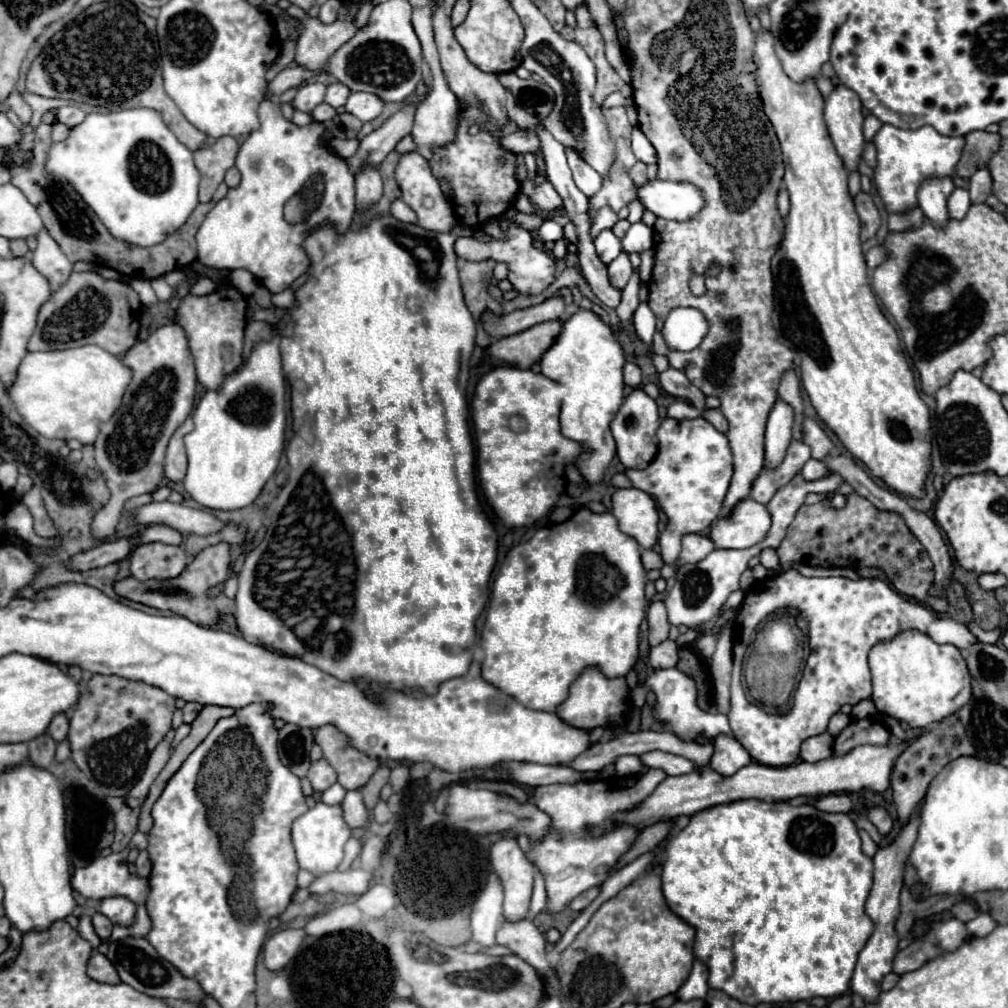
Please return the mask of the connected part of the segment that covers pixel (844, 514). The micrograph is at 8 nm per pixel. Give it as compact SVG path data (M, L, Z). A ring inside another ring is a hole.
M855 492L847 496L843 508L833 508L829 500L821 500L813 506L803 504L795 520L787 528L787 536L777 548L783 570L793 564L809 566L875 566L881 568L889 582L901 594L925 600L925 592L933 582L933 562L923 544L905 528L905 520L897 512L881 512Z

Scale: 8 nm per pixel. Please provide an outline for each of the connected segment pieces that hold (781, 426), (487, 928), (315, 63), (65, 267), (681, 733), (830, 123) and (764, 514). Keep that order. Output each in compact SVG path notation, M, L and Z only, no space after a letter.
M781 398L773 404L769 418L767 418L767 430L765 430L765 464L775 468L781 464L785 450L791 442L791 426L793 426L793 408L785 404Z
M491 870L471 906L473 940L481 946L495 944L495 932L503 922L503 888L499 876Z
M289 6L287 12L303 24L303 32L297 38L295 62L307 70L321 72L333 52L337 52L345 42L357 34L353 22L333 22L323 24L319 18L311 18L303 8Z
M45 228L37 234L37 250L33 252L33 264L43 276L49 278L53 290L65 284L73 270L73 264L67 260L59 244L49 236L49 232L45 232Z
M667 668L667 670L655 670L647 680L647 688L651 688L657 696L657 706L653 708L653 716L665 724L667 730L675 732L683 740L695 740L699 734L705 734L707 738L715 738L719 734L733 736L729 728L729 720L725 714L719 712L705 712L697 706L697 688L695 682L679 672L677 668Z
M837 84L825 100L825 122L829 128L829 136L845 162L845 168L857 170L857 162L865 146L861 130L863 108L859 96L851 88Z
M751 498L735 504L731 514L719 516L711 524L709 538L715 548L749 548L761 542L771 526L767 508Z

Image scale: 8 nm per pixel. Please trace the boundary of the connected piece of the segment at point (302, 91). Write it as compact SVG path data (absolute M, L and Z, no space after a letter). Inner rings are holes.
M309 82L309 84L305 84L303 88L299 88L299 92L297 92L295 100L293 100L293 106L295 106L297 110L309 114L317 104L323 102L323 98L325 98L325 88L327 88L327 86L321 84L321 82Z

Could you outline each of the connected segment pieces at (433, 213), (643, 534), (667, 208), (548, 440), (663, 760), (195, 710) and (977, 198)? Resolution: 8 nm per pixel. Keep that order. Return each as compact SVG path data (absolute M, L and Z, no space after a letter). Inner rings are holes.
M407 152L401 156L401 160L395 168L395 180L401 190L401 200L413 208L413 212L417 214L417 224L421 228L433 230L433 232L451 232L453 230L453 226L457 224L453 208L445 200L441 186L439 186L439 180L431 174L429 162L419 152Z
M617 488L611 504L621 532L633 536L643 548L653 548L659 538L659 514L653 498L637 488Z
M649 180L637 186L637 198L655 216L667 220L689 220L703 206L699 188L687 182Z
M511 366L491 370L481 378L481 382L475 388L471 416L477 440L477 474L487 504L491 506L499 522L507 528L531 526L543 516L547 516L565 490L565 466L575 464L579 454L583 452L583 446L579 442L569 440L561 434L559 408L563 394L565 386L549 380L547 376L537 374L533 370L521 370Z
M645 752L639 756L639 760L649 766L649 768L661 768L663 772L667 772L669 776L677 776L677 774L689 774L695 764L683 756L675 756L675 754L667 754L667 752Z
M187 702L187 704L185 704L185 708L183 708L183 722L191 724L191 722L197 718L197 714L201 712L201 708L203 708L203 704L197 704L197 702Z
M981 168L977 170L973 176L971 176L971 186L969 186L969 194L971 194L971 202L973 204L981 204L985 202L985 198L991 194L991 174L987 168Z

